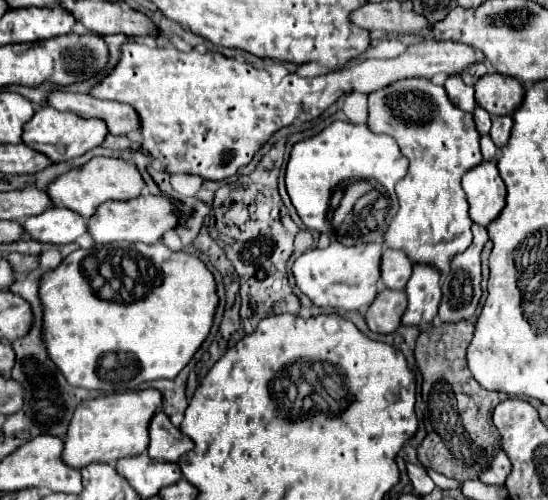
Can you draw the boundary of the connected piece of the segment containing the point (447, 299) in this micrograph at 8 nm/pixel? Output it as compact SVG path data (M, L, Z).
M472 224L472 232L474 232L472 244L468 246L468 250L464 250L462 254L458 254L452 260L450 274L444 278L444 284L442 284L442 302L440 302L440 308L438 308L438 318L442 322L462 322L462 320L472 318L476 314L478 302L482 298L480 254L482 254L484 244L488 242L488 232L486 232L484 226L478 226L478 224Z

